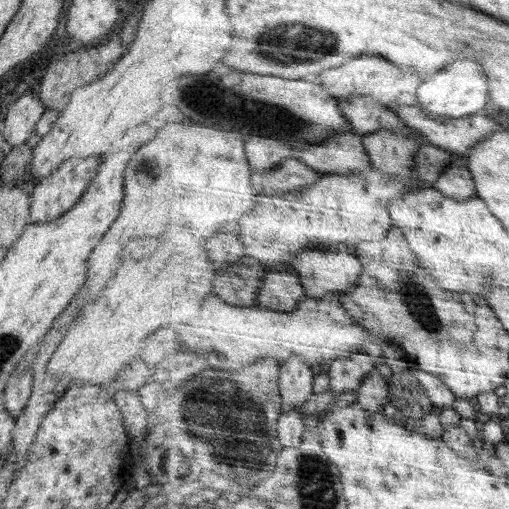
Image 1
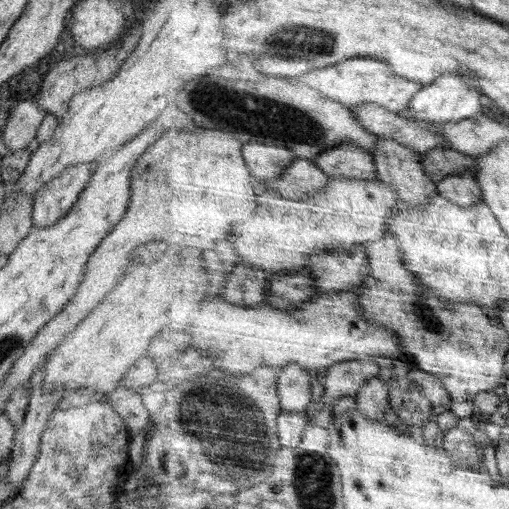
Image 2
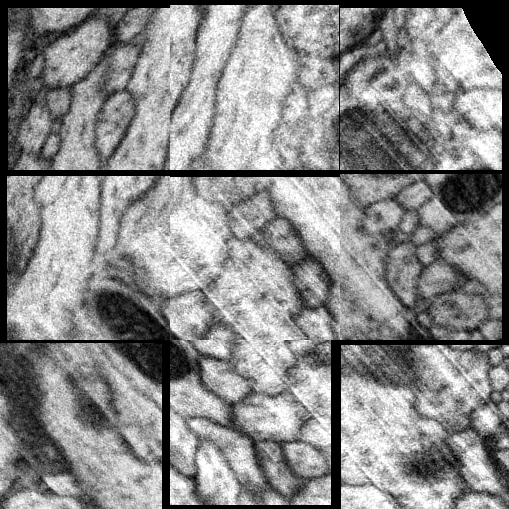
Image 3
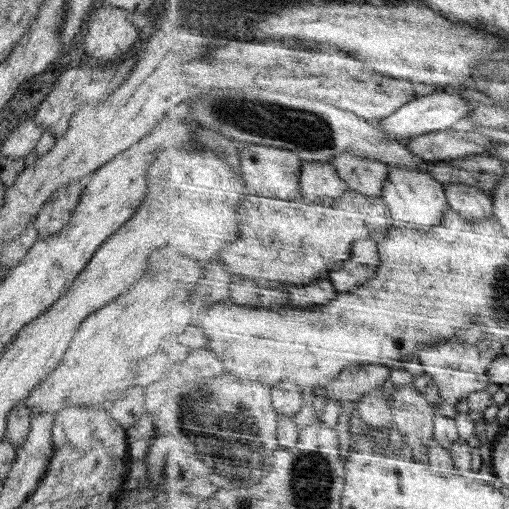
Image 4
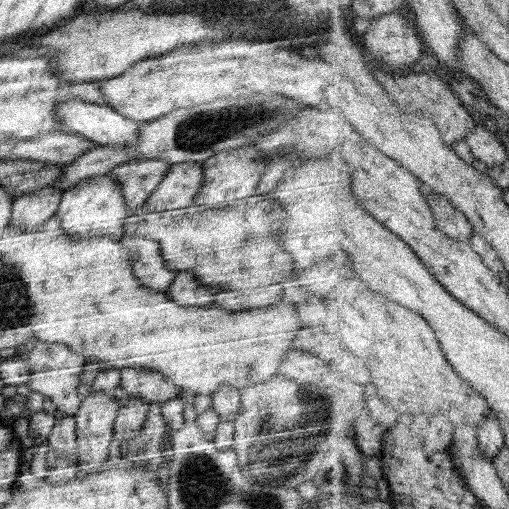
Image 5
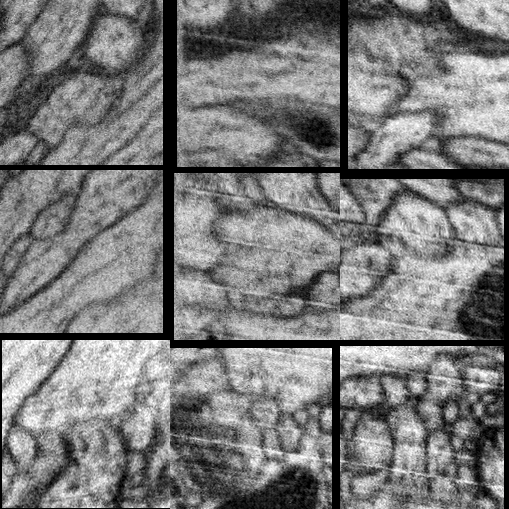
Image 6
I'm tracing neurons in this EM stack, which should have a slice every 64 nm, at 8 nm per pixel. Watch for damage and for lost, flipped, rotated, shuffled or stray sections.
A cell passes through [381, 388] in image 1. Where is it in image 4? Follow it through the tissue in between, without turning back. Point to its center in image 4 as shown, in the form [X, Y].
[377, 411]

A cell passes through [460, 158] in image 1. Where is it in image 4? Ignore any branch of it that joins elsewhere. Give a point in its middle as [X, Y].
[471, 202]

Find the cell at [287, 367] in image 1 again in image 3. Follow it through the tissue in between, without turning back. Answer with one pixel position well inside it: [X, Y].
[385, 218]

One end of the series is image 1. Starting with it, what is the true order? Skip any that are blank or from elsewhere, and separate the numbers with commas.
1, 2, 3, 4, 5, 6

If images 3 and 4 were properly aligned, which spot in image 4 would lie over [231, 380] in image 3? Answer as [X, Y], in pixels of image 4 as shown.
[358, 174]

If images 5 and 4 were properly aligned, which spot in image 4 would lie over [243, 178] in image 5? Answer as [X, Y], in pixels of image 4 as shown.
[265, 178]

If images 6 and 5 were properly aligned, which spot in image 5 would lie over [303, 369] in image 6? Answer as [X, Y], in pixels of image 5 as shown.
[198, 361]

